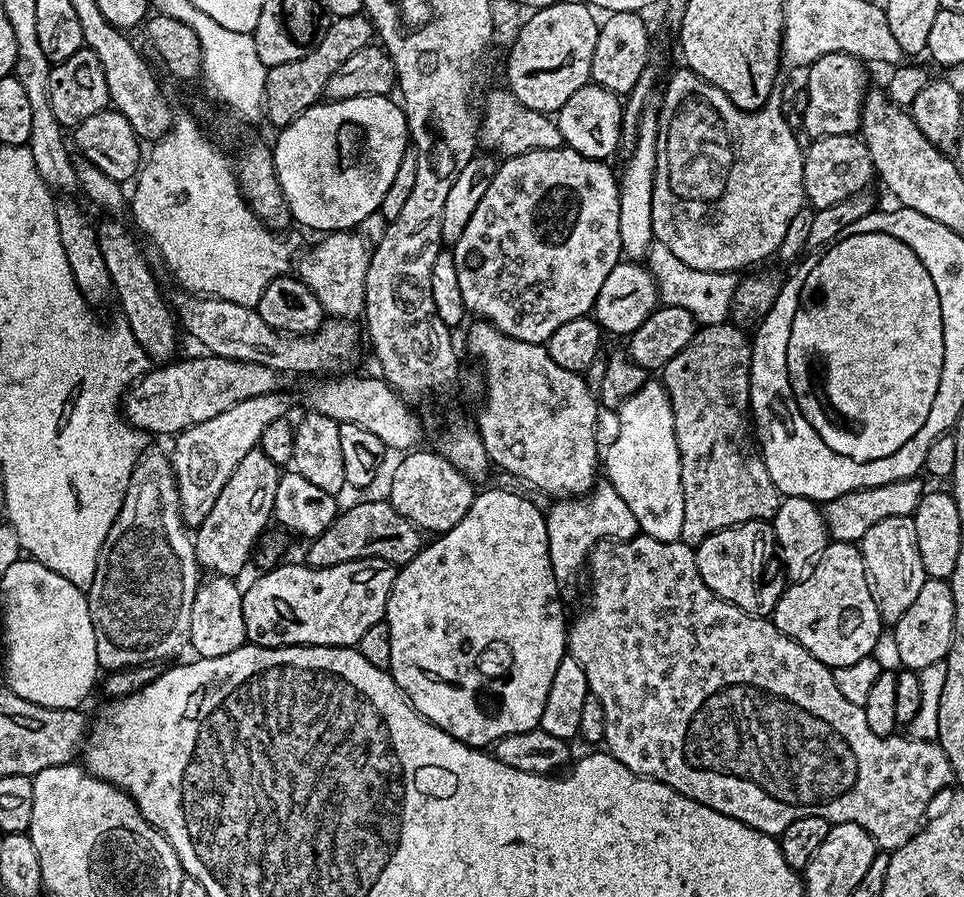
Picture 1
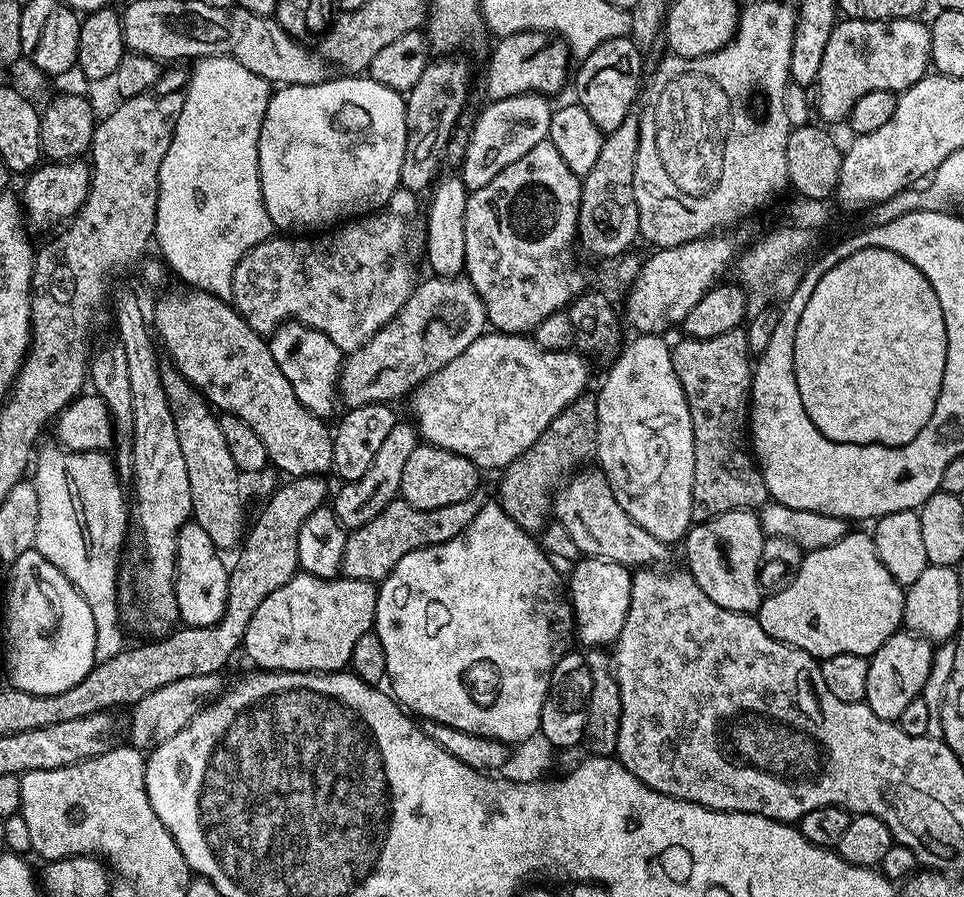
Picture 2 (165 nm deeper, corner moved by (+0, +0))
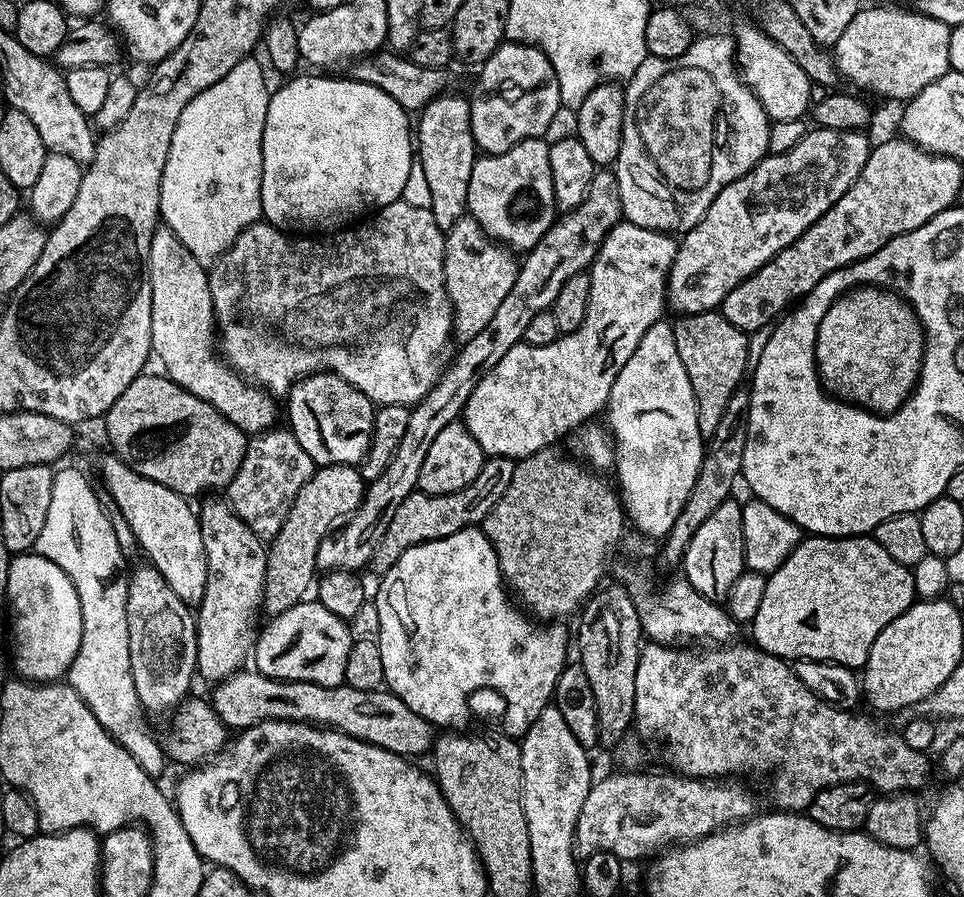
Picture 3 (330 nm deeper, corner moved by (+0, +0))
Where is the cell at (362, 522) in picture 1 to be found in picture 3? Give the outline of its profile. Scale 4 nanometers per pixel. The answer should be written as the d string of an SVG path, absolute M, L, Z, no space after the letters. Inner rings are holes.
M490 456L485 459L482 470L478 470L478 478L470 482L462 490L454 494L426 494L415 491L402 498L398 510L394 510L394 518L390 518L390 526L386 526L386 534L382 534L382 542L378 542L378 550L372 555L371 571L377 574L388 572L410 550L419 544L434 542L438 538L446 538L450 534L458 534L463 528L474 528L483 525L502 494L509 489L510 478L514 475L517 461L505 456Z

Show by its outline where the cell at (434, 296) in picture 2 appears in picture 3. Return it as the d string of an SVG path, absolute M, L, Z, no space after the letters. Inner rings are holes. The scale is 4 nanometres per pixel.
M465 214L458 222L454 222L452 228L447 229L444 237L444 285L452 310L452 326L461 341L474 338L474 334L478 334L478 330L483 330L486 322L494 318L494 313L505 300L506 294L510 294L510 286L514 286L517 267L517 257L505 245L486 235L474 217Z

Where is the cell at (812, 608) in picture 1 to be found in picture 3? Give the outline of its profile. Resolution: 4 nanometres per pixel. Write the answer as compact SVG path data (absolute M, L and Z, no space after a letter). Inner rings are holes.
M809 535L807 538L801 539L800 545L788 555L786 562L782 562L782 566L778 566L778 570L767 577L766 594L762 594L762 606L758 606L758 614L750 622L753 636L751 639L757 648L762 649L763 652L774 654L781 660L789 662L829 660L831 664L841 664L853 670L860 670L868 661L870 646L874 646L874 638L878 638L878 634L882 634L882 630L886 630L886 626L890 626L890 622L894 622L894 618L898 618L898 614L905 612L916 599L911 567L902 562L894 562L894 558L890 558L890 554L886 554L886 550L882 550L882 546L878 546L878 542L871 535L837 537Z

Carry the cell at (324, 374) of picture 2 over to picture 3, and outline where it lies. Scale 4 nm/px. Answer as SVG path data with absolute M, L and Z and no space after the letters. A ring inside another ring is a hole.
M321 370L304 374L289 387L287 427L298 438L298 446L310 454L317 466L326 464L359 465L372 437L372 423L376 417L374 405L362 390L350 386L335 372Z

